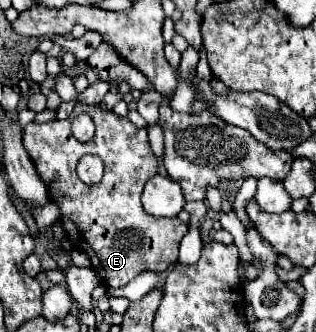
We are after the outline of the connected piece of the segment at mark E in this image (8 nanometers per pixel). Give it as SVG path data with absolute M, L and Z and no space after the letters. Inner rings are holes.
M87 104L87 114L93 118L97 130L95 136L89 142L77 142L71 134L71 120L53 120L47 124L31 122L25 126L23 132L23 146L35 164L35 170L41 178L41 182L49 190L49 198L59 206L59 224L63 226L67 238L91 260L91 268L97 272L99 280L107 288L121 288L129 280L133 280L143 270L155 270L163 272L169 268L169 264L177 262L179 242L187 234L187 224L179 218L153 218L149 216L141 206L141 192L143 184L147 184L149 178L157 174L157 158L151 152L147 130L137 128L129 122L129 118L117 116L113 110L103 110L99 104ZM85 154L95 154L105 164L105 174L99 184L85 184L77 178L75 166Z

